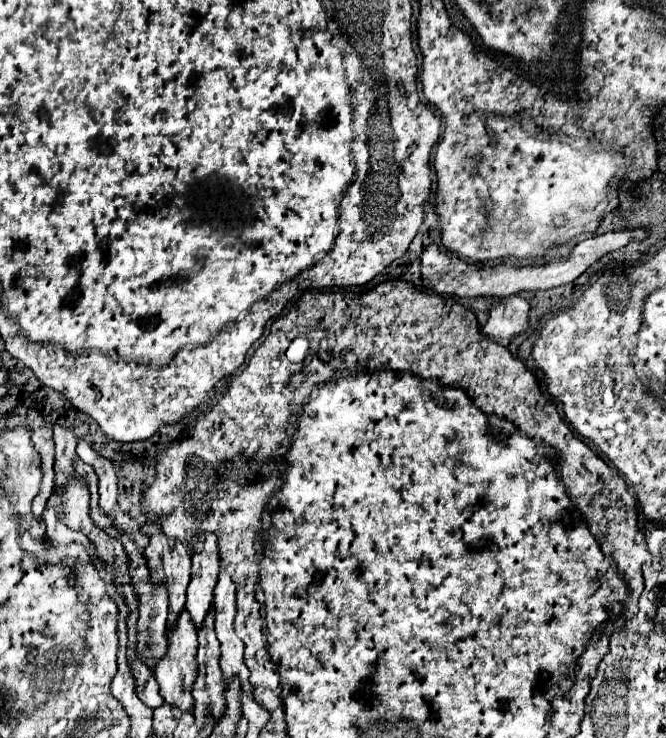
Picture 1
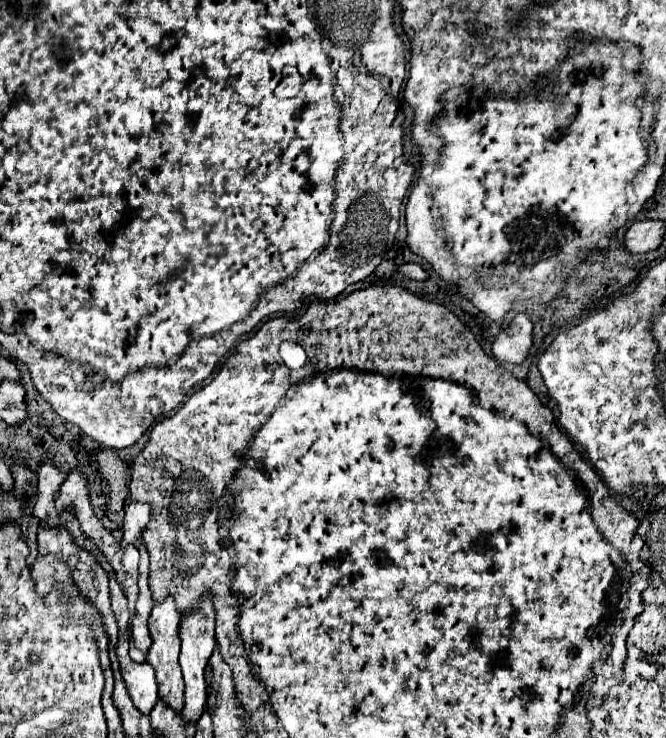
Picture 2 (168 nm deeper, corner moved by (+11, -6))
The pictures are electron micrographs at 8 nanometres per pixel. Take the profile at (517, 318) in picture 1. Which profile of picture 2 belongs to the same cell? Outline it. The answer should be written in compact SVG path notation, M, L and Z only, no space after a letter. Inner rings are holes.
M518 313L512 325L494 339L492 343L494 357L500 363L522 365L532 347L532 329L534 329L532 321L524 313Z

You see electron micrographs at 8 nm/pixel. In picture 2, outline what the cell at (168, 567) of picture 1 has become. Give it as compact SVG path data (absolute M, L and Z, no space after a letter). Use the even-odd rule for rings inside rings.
M168 597L164 603L154 603L152 617L150 617L150 633L152 633L154 643L148 649L144 663L152 665L156 671L158 699L162 699L164 705L172 705L172 709L184 707L184 679L182 679L182 671L180 671L180 663L178 663L178 655L180 655L178 625L180 625L180 613L176 611L172 597Z

